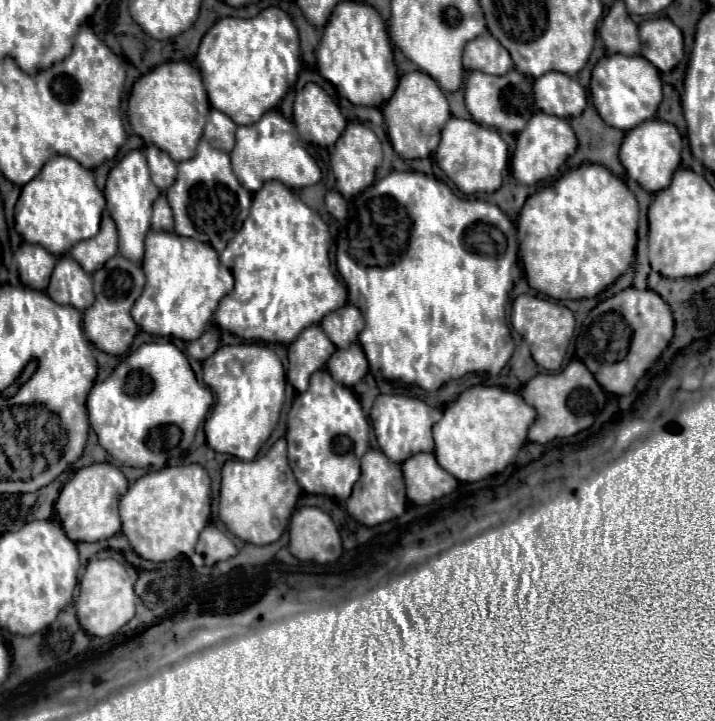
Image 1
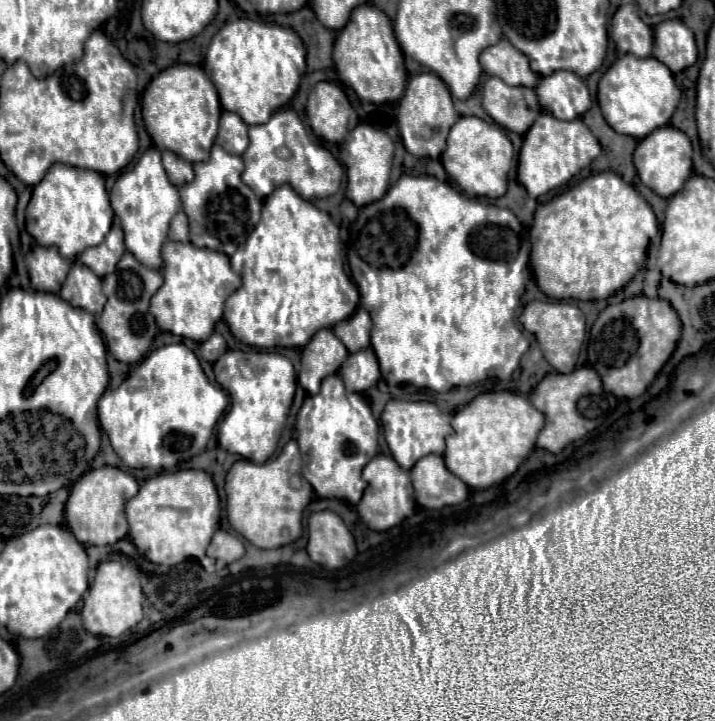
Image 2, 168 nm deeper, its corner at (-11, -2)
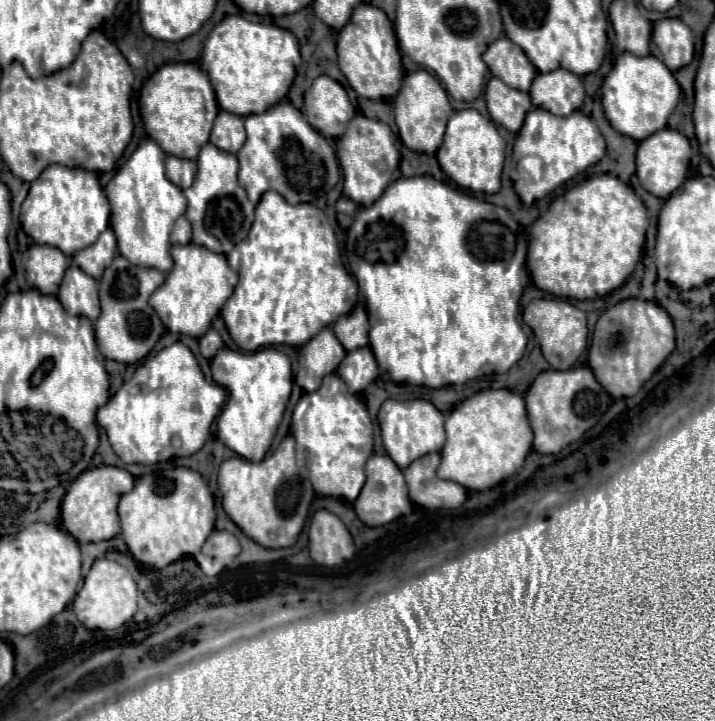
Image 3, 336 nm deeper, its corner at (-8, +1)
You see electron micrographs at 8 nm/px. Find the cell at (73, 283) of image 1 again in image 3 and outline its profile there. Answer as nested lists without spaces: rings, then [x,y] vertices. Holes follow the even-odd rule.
[[[76,265],[68,267],[58,291],[58,299],[70,315],[84,315],[90,321],[100,315],[98,283]]]

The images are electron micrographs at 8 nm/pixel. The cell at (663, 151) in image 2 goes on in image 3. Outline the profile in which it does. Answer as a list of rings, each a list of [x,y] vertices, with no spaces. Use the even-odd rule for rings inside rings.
[[[672,129],[656,131],[656,135],[650,135],[648,139],[640,141],[638,151],[636,151],[636,175],[642,187],[660,199],[670,197],[686,179],[690,153],[692,149],[690,149],[686,135],[682,135],[680,131],[672,131]]]

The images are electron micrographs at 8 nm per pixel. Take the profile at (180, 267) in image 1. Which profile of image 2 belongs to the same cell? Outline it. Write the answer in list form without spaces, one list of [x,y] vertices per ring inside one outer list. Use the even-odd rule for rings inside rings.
[[[165,242],[163,246],[163,286],[157,290],[157,294],[151,298],[151,314],[155,314],[155,320],[159,322],[159,328],[195,342],[203,342],[211,336],[215,324],[223,316],[223,304],[227,296],[239,288],[239,276],[231,270],[229,256],[221,252],[213,252],[207,248],[197,248],[193,244],[183,242]]]

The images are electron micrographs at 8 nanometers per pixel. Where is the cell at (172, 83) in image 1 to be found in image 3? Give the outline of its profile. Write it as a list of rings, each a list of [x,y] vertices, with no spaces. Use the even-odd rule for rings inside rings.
[[[168,63],[148,77],[140,90],[139,108],[146,133],[170,155],[196,159],[208,143],[213,122],[219,112],[208,75],[194,63]]]

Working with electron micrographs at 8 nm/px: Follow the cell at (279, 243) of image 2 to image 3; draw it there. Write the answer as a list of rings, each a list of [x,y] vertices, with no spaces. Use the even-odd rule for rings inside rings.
[[[266,191],[256,207],[256,219],[248,237],[233,249],[227,254],[227,261],[229,265],[236,265],[239,282],[220,315],[232,339],[244,351],[256,351],[264,345],[300,347],[312,339],[316,331],[348,313],[356,303],[358,285],[342,265],[334,229],[326,215],[312,203],[290,205],[282,195],[276,195],[276,191]]]

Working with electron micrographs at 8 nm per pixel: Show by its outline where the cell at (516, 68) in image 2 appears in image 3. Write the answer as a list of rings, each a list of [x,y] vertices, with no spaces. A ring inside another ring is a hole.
[[[500,37],[488,45],[484,63],[488,63],[488,69],[494,77],[500,77],[504,83],[520,91],[528,91],[538,73],[524,51],[520,51],[520,47],[516,47],[508,37]]]

